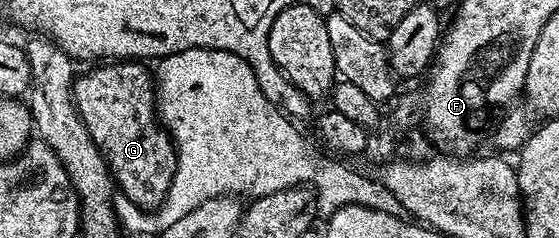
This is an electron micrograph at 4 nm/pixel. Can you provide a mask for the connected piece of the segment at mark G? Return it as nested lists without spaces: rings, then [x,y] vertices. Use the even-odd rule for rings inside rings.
[[[111,60],[106,64],[96,66],[99,66],[96,70],[91,70],[88,74],[80,73],[75,81],[71,83],[71,98],[75,101],[75,108],[79,113],[79,118],[85,124],[89,136],[95,142],[95,147],[102,152],[103,158],[107,162],[107,169],[111,172],[118,193],[124,198],[133,200],[133,204],[137,204],[141,209],[152,211],[167,198],[169,184],[175,171],[175,143],[171,141],[170,134],[168,134],[157,121],[157,86],[153,81],[152,71],[150,69],[146,70],[146,68],[143,67],[146,65],[139,60]]]

